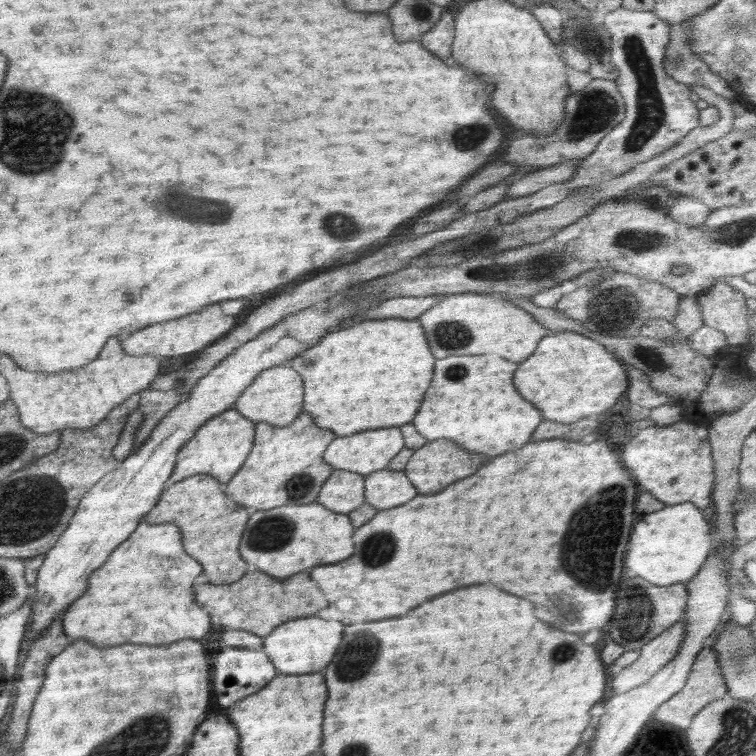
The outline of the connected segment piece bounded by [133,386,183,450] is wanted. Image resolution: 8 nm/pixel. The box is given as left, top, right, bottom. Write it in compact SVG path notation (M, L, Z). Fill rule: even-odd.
M179 386L170 391L156 391L146 388L139 393L139 410L144 416L144 421L137 430L133 449L138 449L151 434L151 430L160 424L160 420L168 415L178 404L181 404L182 398L179 393Z

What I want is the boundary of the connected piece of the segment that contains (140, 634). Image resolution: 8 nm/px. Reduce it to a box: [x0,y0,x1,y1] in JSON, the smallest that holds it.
[62,521,210,646]

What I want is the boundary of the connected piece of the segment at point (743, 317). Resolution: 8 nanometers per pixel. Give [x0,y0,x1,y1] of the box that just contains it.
[697,281,750,346]

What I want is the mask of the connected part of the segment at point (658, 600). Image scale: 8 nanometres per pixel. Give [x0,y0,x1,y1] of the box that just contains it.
[607,576,688,652]

